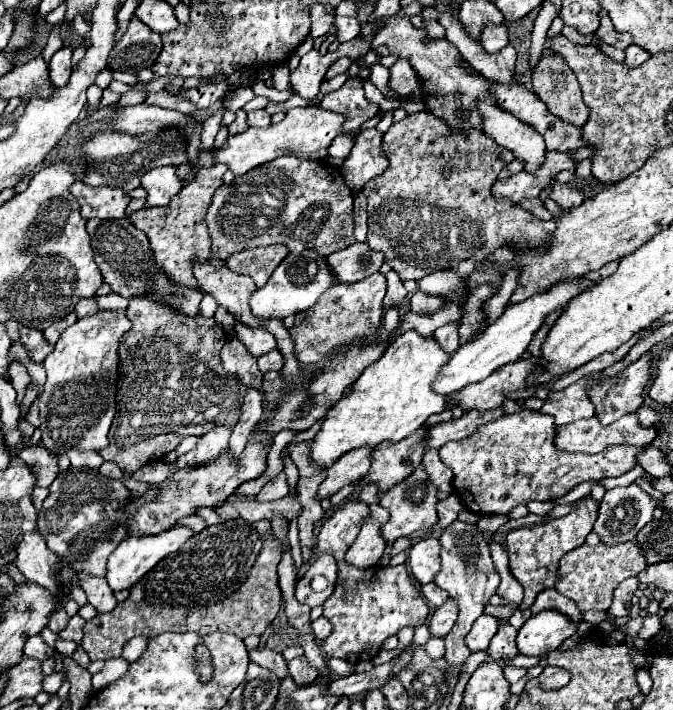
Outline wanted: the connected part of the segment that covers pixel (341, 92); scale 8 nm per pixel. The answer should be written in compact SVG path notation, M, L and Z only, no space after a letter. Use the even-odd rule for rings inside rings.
M360 78L346 80L338 90L326 94L320 106L324 110L334 110L346 116L346 124L342 128L344 134L354 134L362 122L376 116L378 112L378 106L366 100Z

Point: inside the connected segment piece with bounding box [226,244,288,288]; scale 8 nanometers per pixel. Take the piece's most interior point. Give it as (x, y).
(259, 263)

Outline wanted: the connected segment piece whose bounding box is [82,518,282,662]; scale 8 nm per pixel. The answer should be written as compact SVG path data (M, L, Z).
M238 518L208 526L136 582L128 596L134 608L126 610L124 600L112 612L88 620L84 624L82 648L98 650L86 652L94 662L96 654L98 660L122 656L124 644L138 634L146 638L164 632L196 632L208 636L220 630L240 638L250 634L262 636L276 618L282 602L276 576L280 554L282 546L274 540L268 520L246 522Z

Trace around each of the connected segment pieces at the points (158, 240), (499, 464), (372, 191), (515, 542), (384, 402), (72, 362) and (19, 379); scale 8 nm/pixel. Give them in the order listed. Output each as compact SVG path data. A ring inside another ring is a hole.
M216 164L212 168L204 168L198 170L198 178L190 184L186 184L180 194L176 194L166 206L162 208L142 208L136 210L128 216L128 220L142 230L148 236L154 260L158 264L158 268L174 282L180 286L188 286L194 290L200 290L198 280L192 274L192 262L198 260L206 260L210 258L210 234L208 234L208 226L206 226L206 210L212 202L212 196L216 192L216 188L222 184L222 176L228 170L226 164Z
M520 410L480 426L478 432L474 432L464 440L444 444L440 448L440 460L452 468L454 488L462 496L464 506L478 516L488 516L488 514L508 514L514 506L528 504L530 500L540 500L540 502L554 500L586 480L622 476L634 466L638 466L636 456L644 452L644 448L640 446L612 446L598 454L570 454L556 448L554 434L556 434L556 424L550 414L542 414L540 410Z
M416 112L416 114L408 114L402 122L396 122L396 124L392 124L390 126L390 130L384 134L384 138L382 138L382 150L384 150L384 154L386 154L386 158L388 158L388 168L382 172L382 174L378 174L378 176L374 176L372 180L368 180L368 184L362 188L362 192L366 194L366 198L368 198L368 246L372 248L372 250L380 250L380 252L384 252L384 256L386 256L386 264L400 276L400 280L404 282L404 280L420 280L422 276L426 276L428 272L436 272L436 270L444 270L444 268L452 268L452 270L456 270L456 272L460 272L462 276L468 276L468 272L474 272L476 268L480 268L480 270L496 270L496 264L492 264L490 262L490 256L498 250L498 248L502 248L502 246L508 246L508 248L512 248L514 252L518 252L518 254L522 254L522 252L528 252L528 250L546 250L548 248L548 244L550 244L550 240L552 240L552 234L554 234L554 230L556 230L556 220L550 220L550 222L544 222L544 220L538 220L538 218L534 218L534 216L530 216L526 210L522 210L520 206L516 206L516 204L512 204L512 202L498 202L498 200L494 200L492 198L492 192L490 192L490 188L492 188L492 184L496 182L496 178L498 178L498 174L500 174L500 170L508 164L508 162L512 162L514 158L512 158L512 152L506 152L504 148L500 148L496 142L492 142L488 136L484 136L480 130L474 130L474 128L470 128L470 130L452 130L442 118L438 118L438 116L434 116L432 112ZM444 164L456 164L456 172L450 176L450 178L444 178L442 176L442 166Z
M586 498L574 512L570 512L562 518L550 520L546 524L538 524L538 526L530 526L530 528L518 528L518 530L508 532L506 552L508 552L508 558L510 558L510 572L524 586L524 600L520 604L522 610L530 608L534 598L542 590L556 586L556 582L560 580L558 566L560 566L562 556L566 556L568 552L572 552L574 548L584 544L586 536L594 528L596 518L598 518L598 504L592 498Z
M408 330L396 336L384 354L364 368L346 394L326 414L320 432L312 442L312 460L322 468L332 466L344 452L362 446L378 446L384 440L398 442L414 434L428 416L446 410L446 396L434 392L432 384L438 378L440 368L452 358L432 336L420 336Z
M104 310L96 316L86 316L78 320L74 326L66 328L60 340L54 344L54 350L44 360L46 384L40 400L40 430L42 430L42 446L52 454L64 454L72 448L84 450L102 450L108 444L108 430L116 414L116 380L118 380L118 362L116 348L120 336L132 328L124 310Z
M19 361L12 362L8 372L11 377L11 384L17 392L17 404L20 406L25 396L26 387L31 382L31 378L25 366Z

